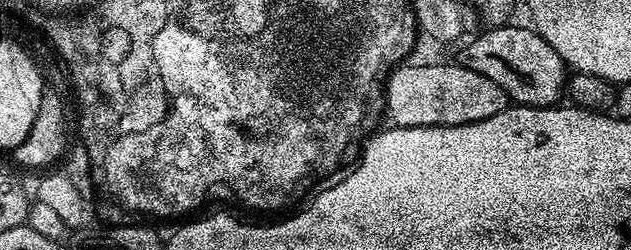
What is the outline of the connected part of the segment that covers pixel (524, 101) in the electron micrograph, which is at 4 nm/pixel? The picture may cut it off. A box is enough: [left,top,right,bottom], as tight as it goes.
[457,23,568,106]

